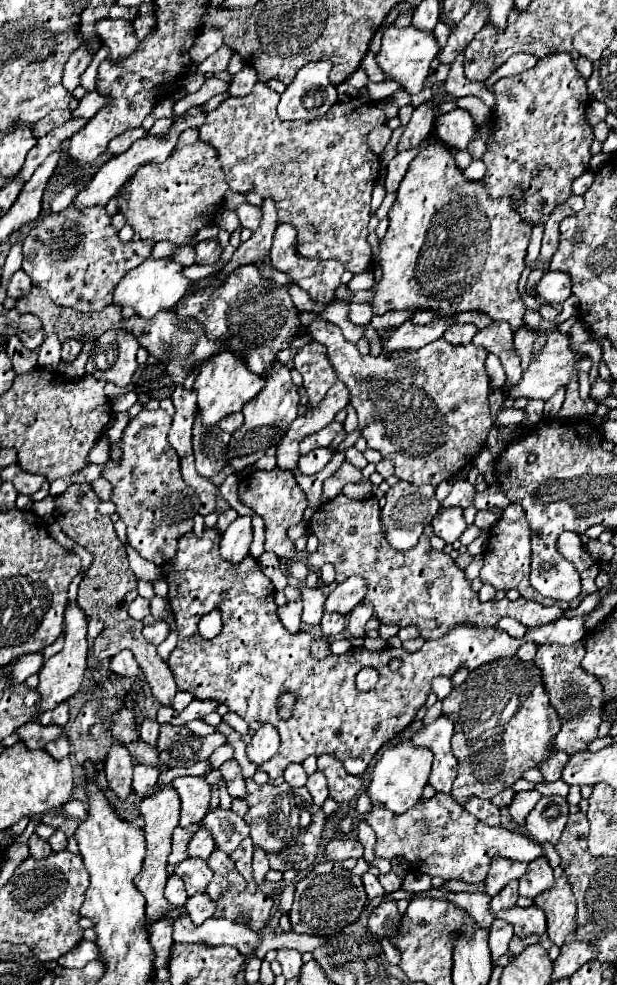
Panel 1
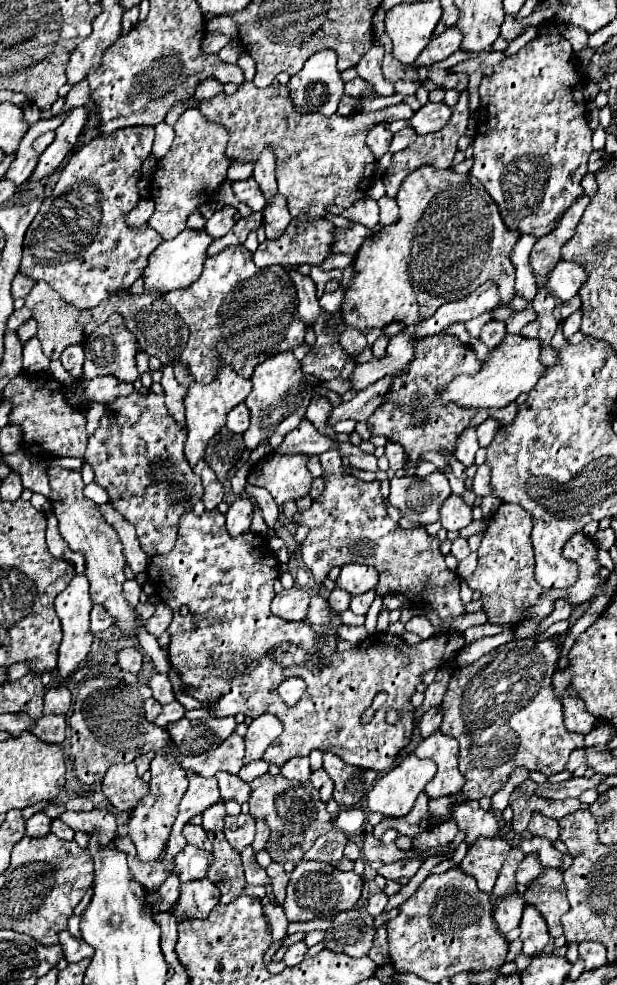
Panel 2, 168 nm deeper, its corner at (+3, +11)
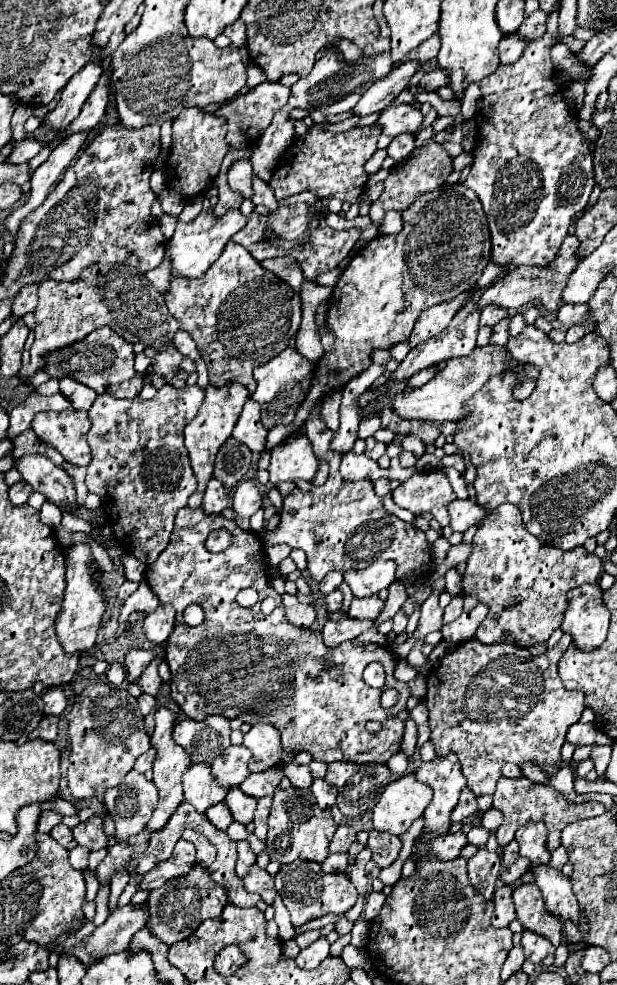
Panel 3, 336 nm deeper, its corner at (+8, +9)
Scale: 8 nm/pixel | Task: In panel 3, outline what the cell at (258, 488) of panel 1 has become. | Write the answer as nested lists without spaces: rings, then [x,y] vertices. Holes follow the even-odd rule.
[[[306,434],[286,438],[282,444],[278,444],[278,448],[272,448],[270,454],[272,454],[272,460],[270,460],[268,472],[270,472],[272,486],[278,486],[282,482],[298,482],[298,480],[310,482],[318,470],[318,458],[312,452],[312,444],[306,440]]]

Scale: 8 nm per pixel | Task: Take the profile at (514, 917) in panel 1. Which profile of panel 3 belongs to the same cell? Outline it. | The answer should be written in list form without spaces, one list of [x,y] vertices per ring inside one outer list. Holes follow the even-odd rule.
[[[530,930],[522,932],[522,948],[524,948],[526,958],[534,964],[540,964],[548,954],[552,954],[556,950],[550,944],[550,940],[546,940],[544,936],[540,936],[536,932],[530,932]]]

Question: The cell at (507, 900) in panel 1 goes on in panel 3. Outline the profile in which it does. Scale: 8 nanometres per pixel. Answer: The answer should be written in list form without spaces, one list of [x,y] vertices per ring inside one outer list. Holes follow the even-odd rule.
[[[512,840],[508,846],[502,848],[502,862],[504,862],[504,866],[510,866],[516,860],[518,860],[518,842]]]

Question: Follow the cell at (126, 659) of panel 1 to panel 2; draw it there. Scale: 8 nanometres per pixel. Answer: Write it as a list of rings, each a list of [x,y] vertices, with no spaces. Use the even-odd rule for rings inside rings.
[[[125,648],[125,650],[119,652],[117,662],[121,664],[123,670],[129,670],[129,672],[137,674],[141,670],[141,664],[143,664],[143,654],[137,648]]]

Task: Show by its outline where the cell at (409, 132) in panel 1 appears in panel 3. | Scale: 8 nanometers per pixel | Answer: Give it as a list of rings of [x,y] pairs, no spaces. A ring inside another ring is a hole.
[[[402,134],[402,136],[396,136],[390,146],[388,146],[388,156],[392,156],[396,162],[406,158],[412,150],[414,150],[414,142],[416,142],[416,136],[414,134]]]

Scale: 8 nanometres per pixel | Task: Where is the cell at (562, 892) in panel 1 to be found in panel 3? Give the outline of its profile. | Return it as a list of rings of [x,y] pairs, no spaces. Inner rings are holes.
[[[534,882],[522,884],[514,888],[514,904],[518,920],[526,930],[532,930],[536,934],[542,934],[548,938],[554,946],[562,940],[562,920],[558,916],[546,912],[542,894]]]

